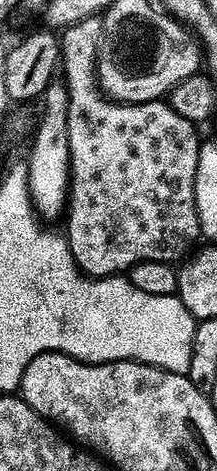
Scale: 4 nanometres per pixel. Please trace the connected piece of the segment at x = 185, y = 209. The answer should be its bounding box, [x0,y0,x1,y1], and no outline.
[61,16,201,278]

